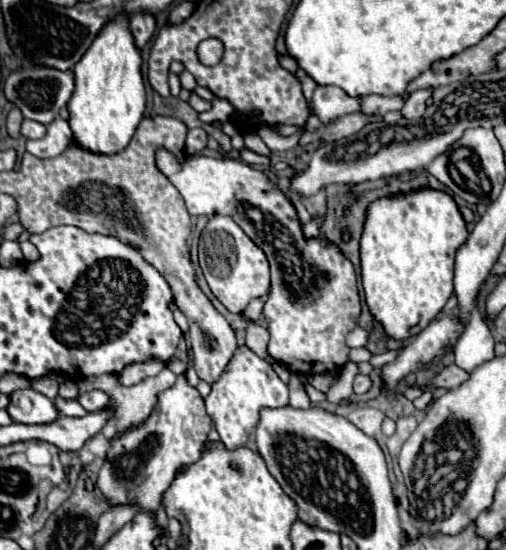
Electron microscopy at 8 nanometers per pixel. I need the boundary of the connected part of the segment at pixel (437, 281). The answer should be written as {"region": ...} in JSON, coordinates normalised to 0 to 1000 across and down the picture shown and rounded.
{"region":[[[830,342],[806,353],[775,353],[739,364],[723,378],[723,400],[711,433],[715,516],[731,567],[759,593],[771,615],[802,618],[830,607],[874,564],[874,556],[897,531],[897,462],[901,451],[921,440],[921,429],[925,418],[909,378],[901,375],[897,360],[874,345]]]}

